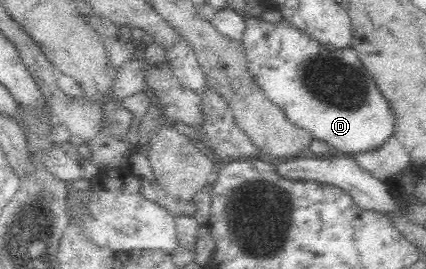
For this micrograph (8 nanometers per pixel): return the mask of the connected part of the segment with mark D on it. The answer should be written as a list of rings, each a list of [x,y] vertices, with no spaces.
[[[260,16],[244,17],[246,29],[241,41],[250,60],[250,70],[261,80],[261,87],[269,95],[269,99],[283,109],[291,123],[305,127],[313,133],[315,139],[326,142],[333,150],[347,152],[351,156],[381,151],[388,146],[390,138],[395,136],[397,130],[397,115],[363,66],[357,51],[350,46],[341,50],[319,46],[282,19],[270,21],[263,20]]]

